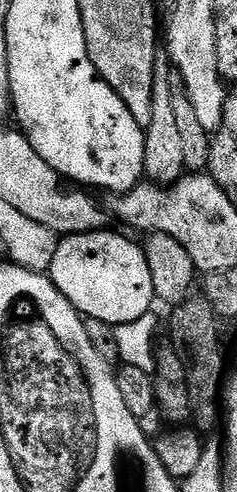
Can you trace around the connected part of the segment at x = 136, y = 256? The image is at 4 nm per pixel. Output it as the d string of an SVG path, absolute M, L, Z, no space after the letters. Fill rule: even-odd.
M110 230L88 232L78 236L64 237L55 250L55 258L48 270L48 277L62 294L72 302L82 317L114 326L123 322L135 322L135 318L150 315L152 304L155 304L151 270L147 267L144 247L125 236L119 236Z

